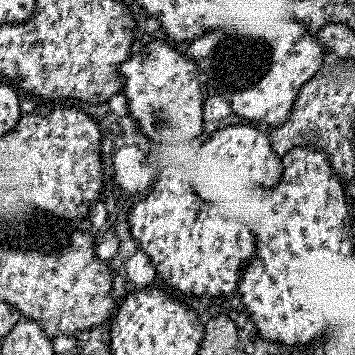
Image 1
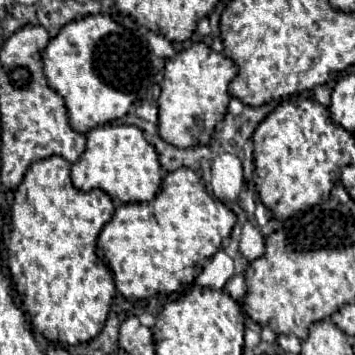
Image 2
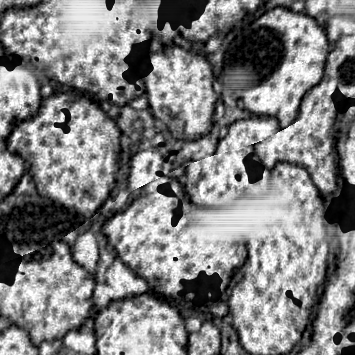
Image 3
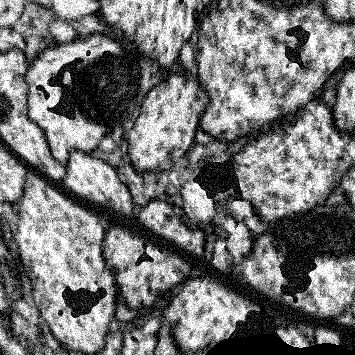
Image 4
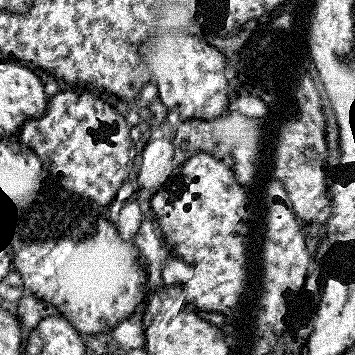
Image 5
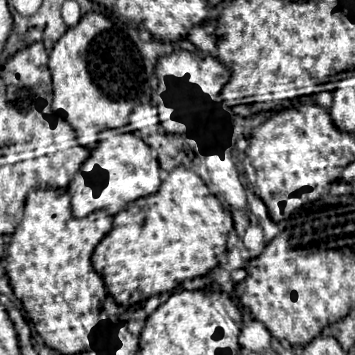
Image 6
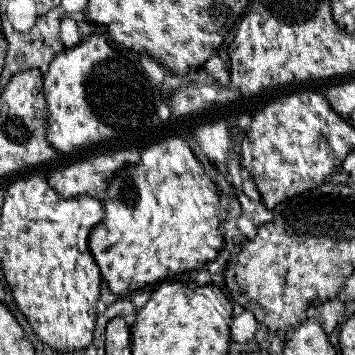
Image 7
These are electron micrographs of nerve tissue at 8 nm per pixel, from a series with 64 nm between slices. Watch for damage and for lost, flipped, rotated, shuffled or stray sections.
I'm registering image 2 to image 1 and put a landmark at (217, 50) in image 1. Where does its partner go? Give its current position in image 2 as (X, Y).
(147, 49)

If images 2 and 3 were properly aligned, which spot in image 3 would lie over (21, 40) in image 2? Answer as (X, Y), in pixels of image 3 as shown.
(352, 28)

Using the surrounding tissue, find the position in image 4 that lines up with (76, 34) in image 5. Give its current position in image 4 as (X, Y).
(273, 62)

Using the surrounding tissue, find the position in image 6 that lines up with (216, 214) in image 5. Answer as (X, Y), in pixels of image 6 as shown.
(182, 223)

